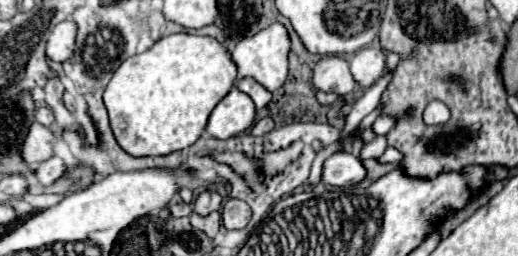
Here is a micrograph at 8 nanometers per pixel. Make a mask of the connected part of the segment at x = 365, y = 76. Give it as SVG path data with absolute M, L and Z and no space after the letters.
M366 47L354 53L350 59L350 73L360 87L370 87L384 73L384 51L378 47Z

